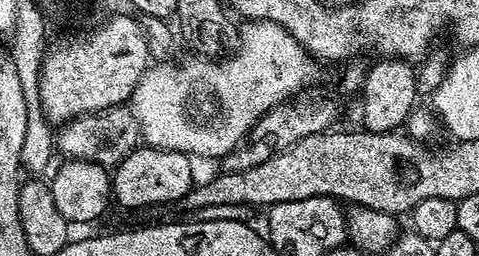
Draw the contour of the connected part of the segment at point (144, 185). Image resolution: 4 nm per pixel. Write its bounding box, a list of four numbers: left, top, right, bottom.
[110,144,194,210]

